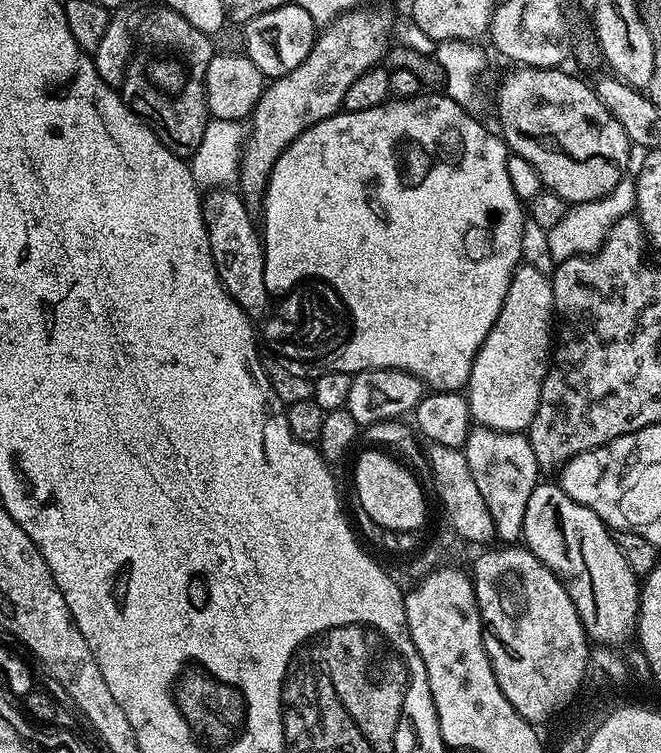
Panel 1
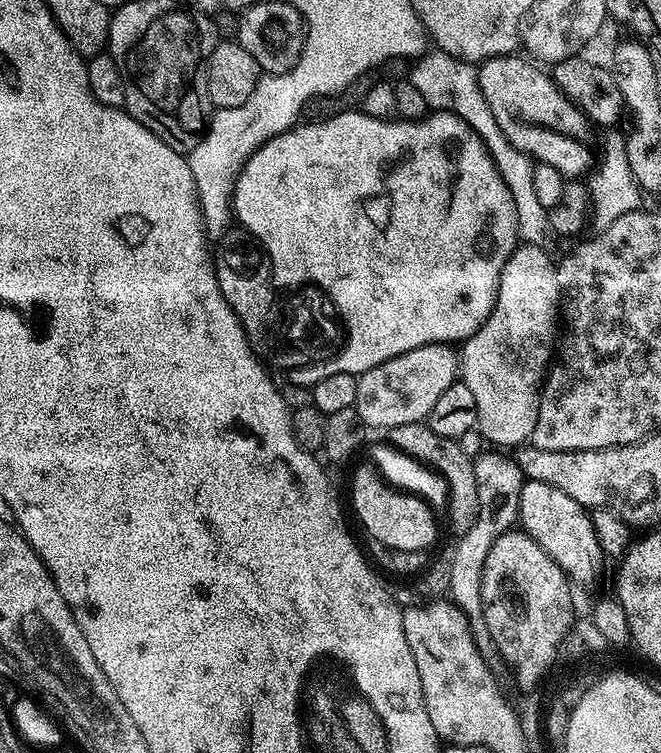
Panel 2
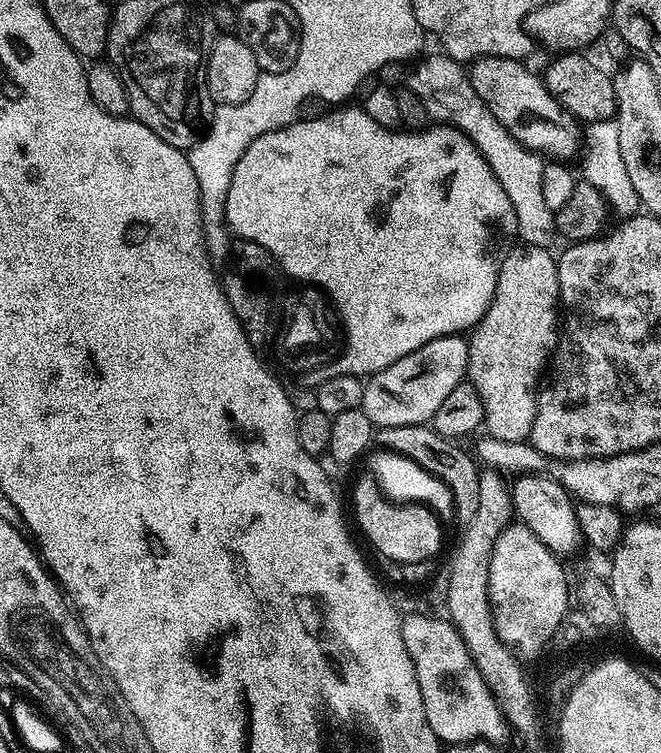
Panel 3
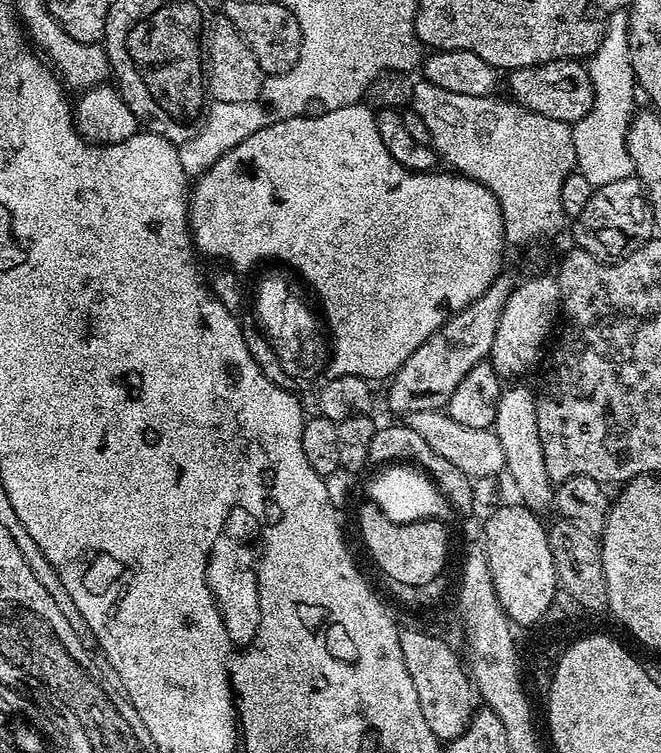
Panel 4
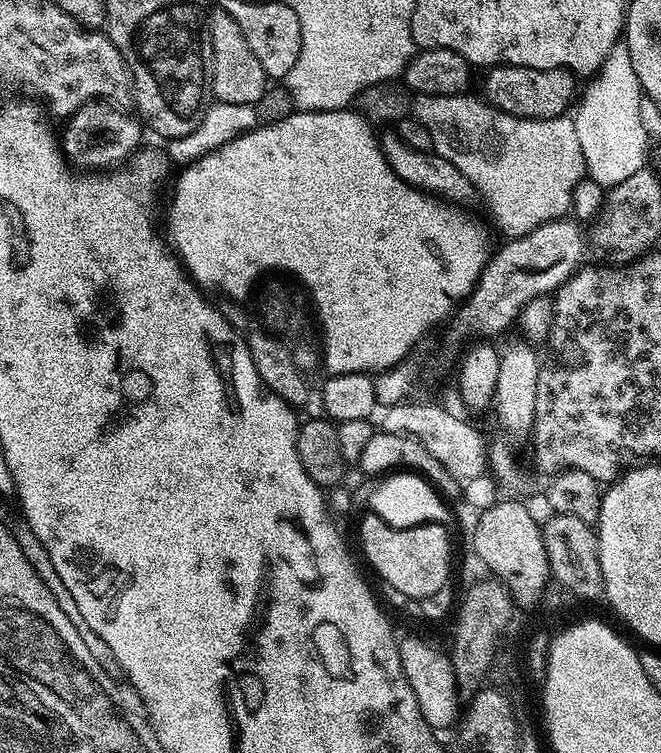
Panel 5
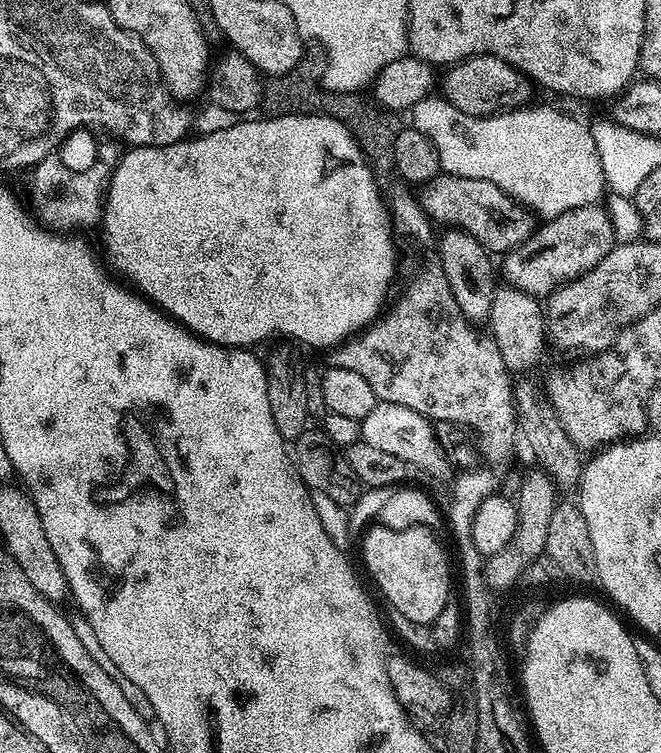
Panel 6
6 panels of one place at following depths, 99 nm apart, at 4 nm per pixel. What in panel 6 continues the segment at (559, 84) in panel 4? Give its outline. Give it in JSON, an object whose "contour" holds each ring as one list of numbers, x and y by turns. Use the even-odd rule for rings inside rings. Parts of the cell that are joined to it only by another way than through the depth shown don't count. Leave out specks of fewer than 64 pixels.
{"contour":[[469,56,468,59,451,65,447,72,448,77,445,80,443,77,442,80,444,99,472,116,494,116,498,112,519,110,533,103,533,81,497,56]]}

